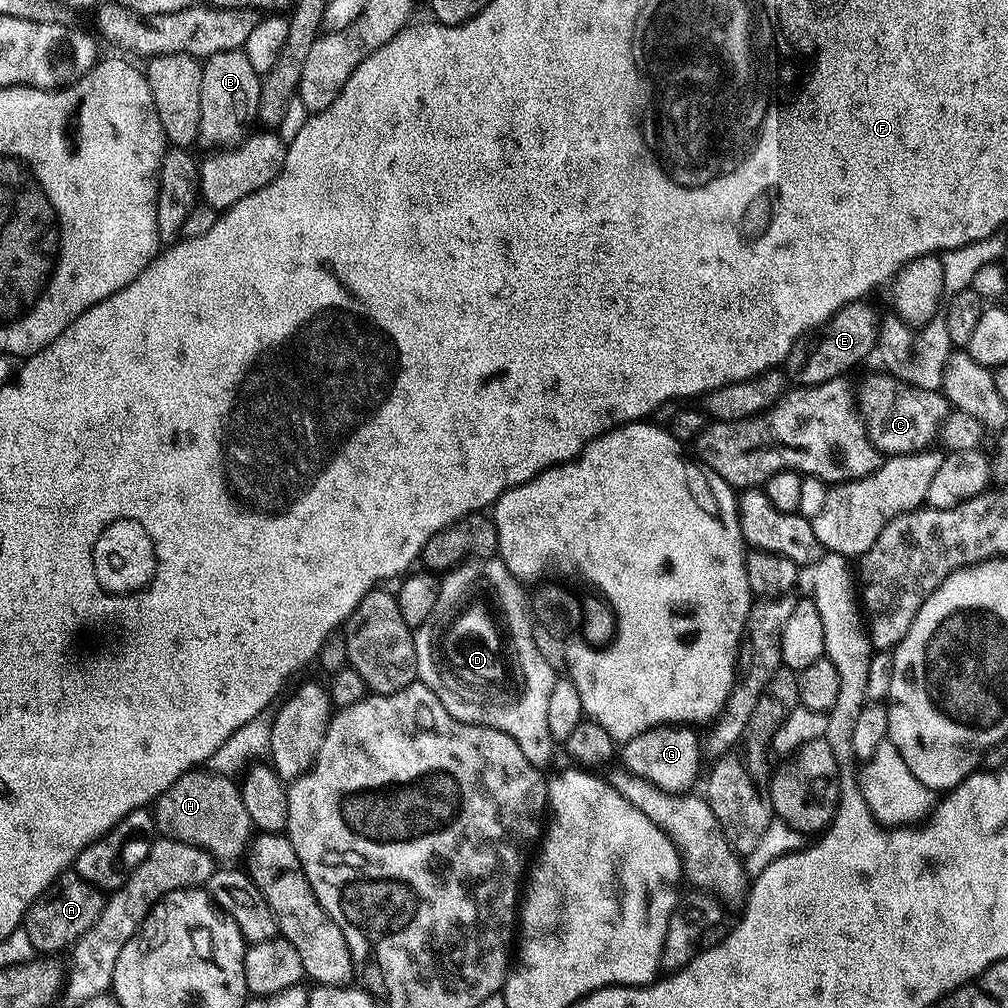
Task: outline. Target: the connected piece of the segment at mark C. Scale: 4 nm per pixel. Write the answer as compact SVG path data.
M887 371L868 376L858 384L858 411L868 431L870 442L885 457L908 456L911 452L923 452L931 440L937 439L940 425L948 417L950 405L943 391L922 390L909 384L901 384Z

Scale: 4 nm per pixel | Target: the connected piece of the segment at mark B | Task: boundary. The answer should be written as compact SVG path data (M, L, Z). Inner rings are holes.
M242 50L235 52L219 52L213 56L207 57L202 64L202 118L200 119L200 138L198 141L199 147L208 149L204 150L227 150L241 144L243 140L247 140L250 133L253 131L252 124L257 123L256 115L258 114L258 98L260 97L260 81L261 73L254 70L254 66L250 66L250 58L246 58L246 54Z

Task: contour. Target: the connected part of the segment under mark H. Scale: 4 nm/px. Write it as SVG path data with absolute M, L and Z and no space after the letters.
M192 769L180 776L155 801L152 813L157 831L165 839L198 846L220 862L241 859L254 836L239 785L231 777L211 770Z

